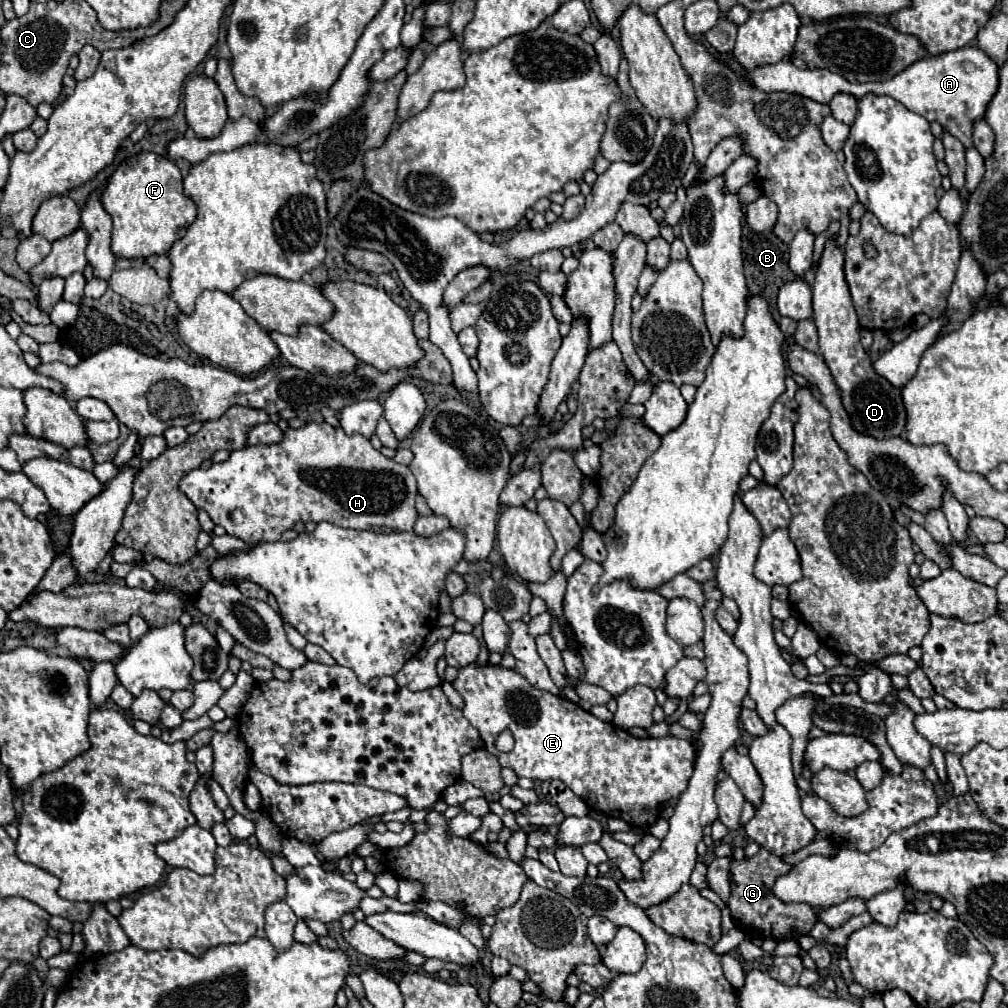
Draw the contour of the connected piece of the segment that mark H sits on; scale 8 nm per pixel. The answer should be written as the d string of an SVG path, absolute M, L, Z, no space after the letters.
M309 422L299 430L285 430L279 444L269 446L245 446L231 452L229 460L221 464L211 464L211 468L191 470L179 482L179 490L199 508L205 510L211 520L227 530L229 536L239 538L247 544L257 542L275 542L281 534L295 526L295 522L331 522L341 528L371 530L371 528L389 528L389 530L407 530L411 532L417 520L415 498L417 482L411 470L403 464L397 464L391 458L385 458L371 442L359 434L347 436L343 428L333 428L327 422Z

